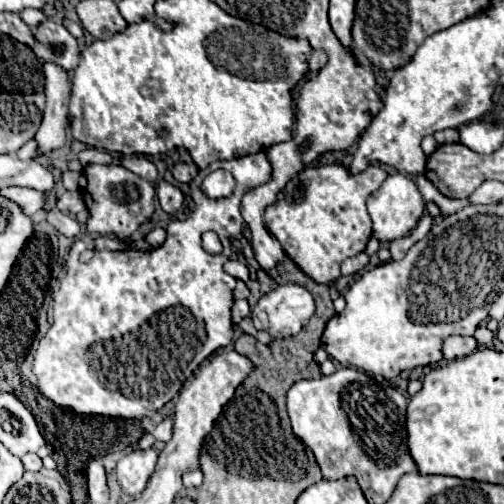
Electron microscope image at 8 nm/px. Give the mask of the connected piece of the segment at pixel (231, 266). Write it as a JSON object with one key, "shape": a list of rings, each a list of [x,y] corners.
{"shape":[[[233,259],[227,261],[227,263],[225,263],[225,271],[227,271],[229,275],[237,277],[237,279],[243,279],[245,283],[250,280],[247,266],[243,263],[239,263],[239,261],[233,261]]]}

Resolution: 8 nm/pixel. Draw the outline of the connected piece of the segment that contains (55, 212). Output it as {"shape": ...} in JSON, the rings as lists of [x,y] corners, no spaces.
{"shape":[[[49,209],[47,213],[47,221],[65,237],[77,237],[79,235],[79,223],[67,215],[63,215],[59,209]]]}

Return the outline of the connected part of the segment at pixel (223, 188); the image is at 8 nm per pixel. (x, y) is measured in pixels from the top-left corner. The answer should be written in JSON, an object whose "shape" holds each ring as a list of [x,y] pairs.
{"shape":[[[217,169],[213,173],[209,173],[203,183],[201,189],[207,197],[211,199],[221,199],[221,197],[229,197],[233,193],[235,187],[235,179],[231,177],[231,173],[227,173],[225,169]]]}

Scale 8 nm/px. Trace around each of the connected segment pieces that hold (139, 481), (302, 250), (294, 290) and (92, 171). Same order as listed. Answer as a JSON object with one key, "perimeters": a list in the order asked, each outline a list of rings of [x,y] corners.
{"perimeters":[[[[155,449],[127,453],[117,463],[117,479],[119,479],[121,489],[127,495],[137,497],[145,489],[151,473],[155,469],[155,463],[157,463],[157,451]]],[[[341,163],[325,165],[325,167],[309,165],[299,175],[295,175],[279,191],[277,201],[265,209],[265,215],[263,215],[265,225],[279,239],[279,243],[283,245],[283,251],[287,253],[287,257],[305,275],[309,275],[315,283],[323,283],[323,285],[333,283],[341,277],[339,265],[347,257],[353,257],[353,255],[361,253],[365,249],[369,237],[371,237],[371,219],[369,219],[365,201],[385,181],[385,177],[387,177],[387,171],[379,165],[369,165],[363,173],[351,173],[349,167],[345,167]]],[[[293,283],[279,285],[269,291],[251,311],[255,329],[267,331],[273,339],[297,335],[313,313],[313,295],[305,287]]],[[[87,165],[85,167],[85,205],[89,209],[87,231],[93,235],[113,235],[117,241],[129,243],[131,233],[147,221],[155,211],[153,183],[137,177],[121,165]]]]}

